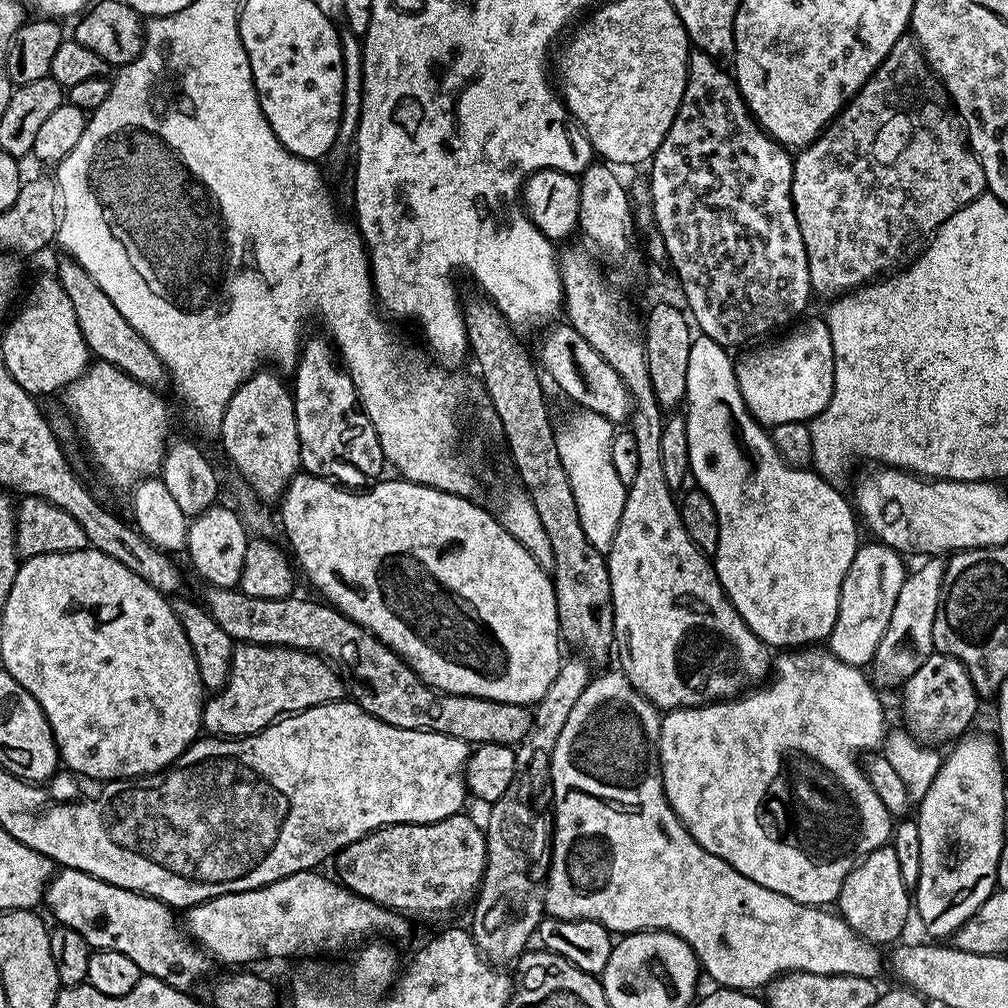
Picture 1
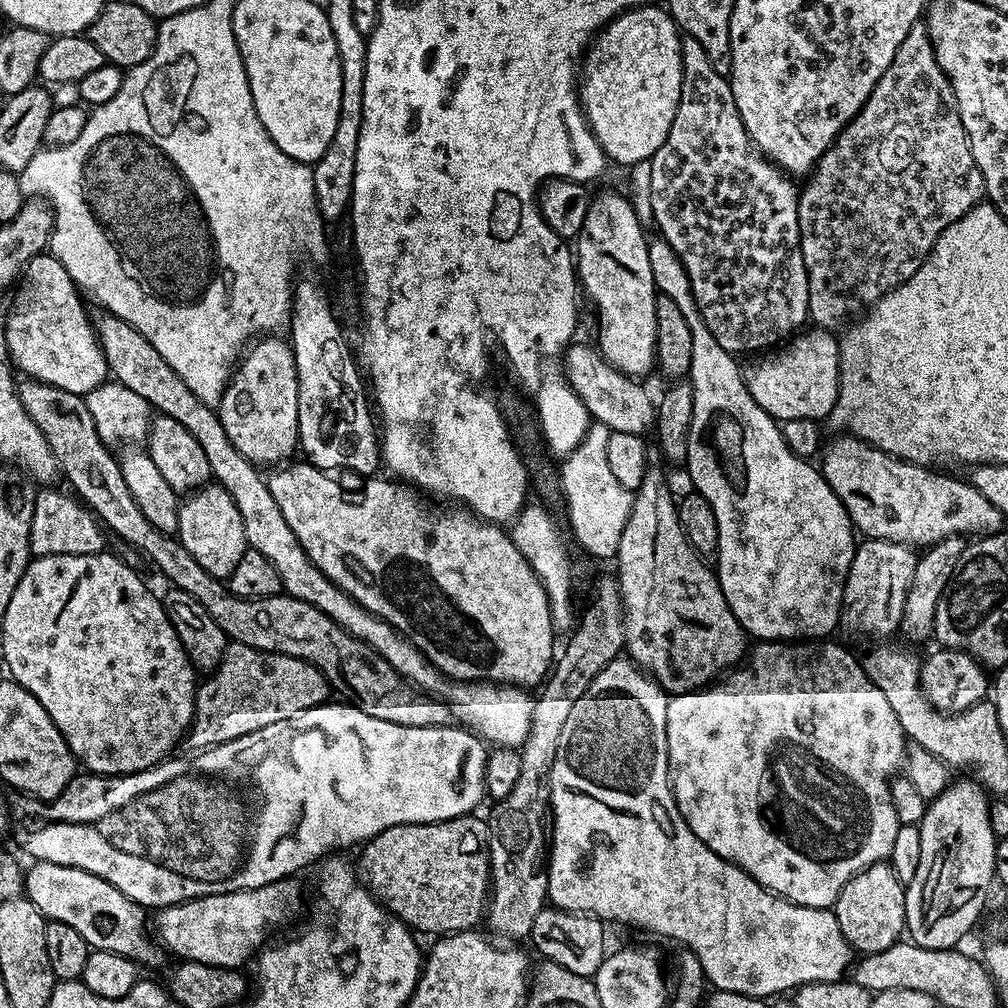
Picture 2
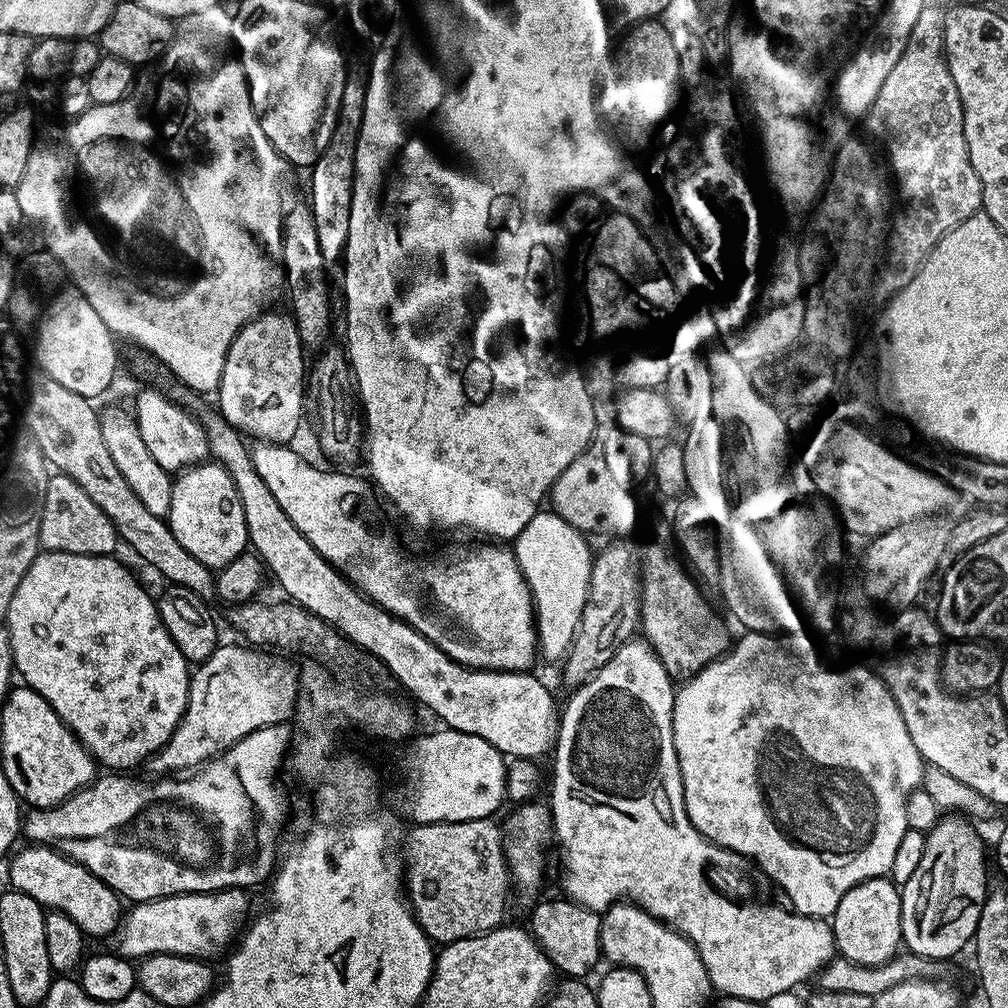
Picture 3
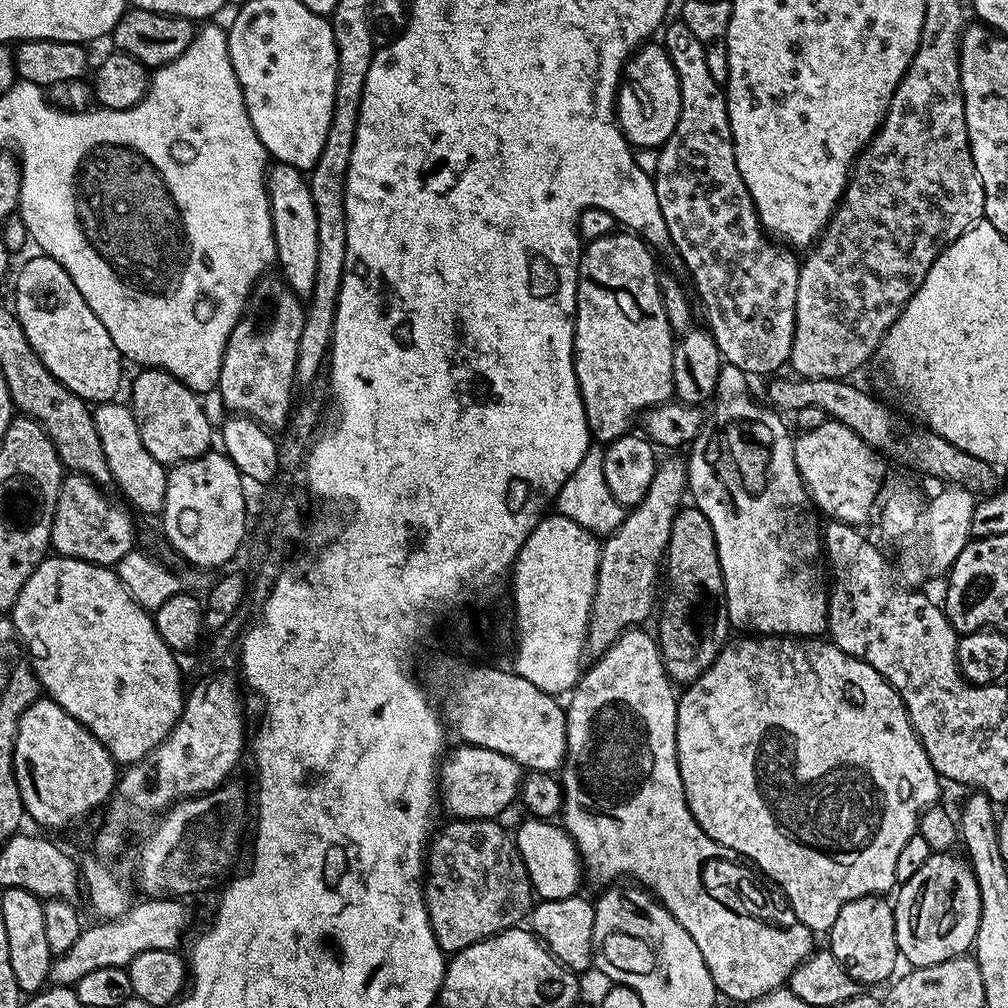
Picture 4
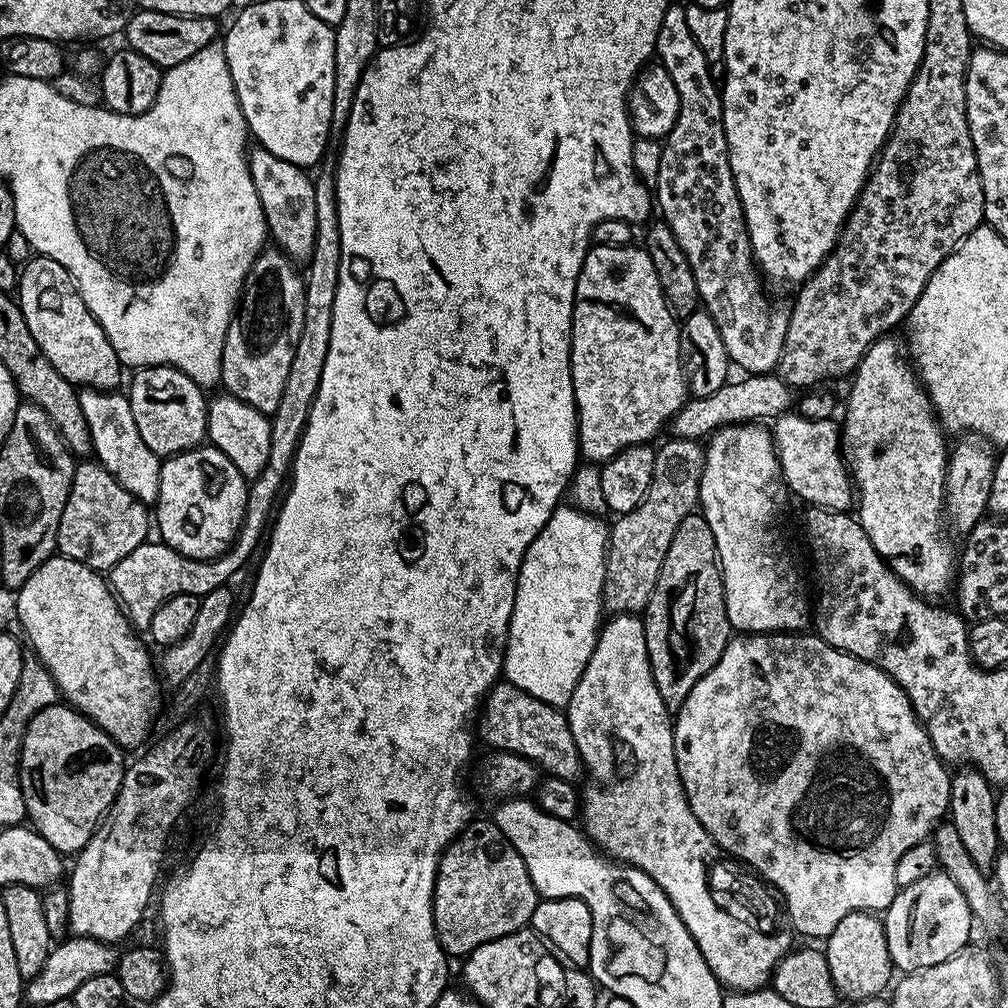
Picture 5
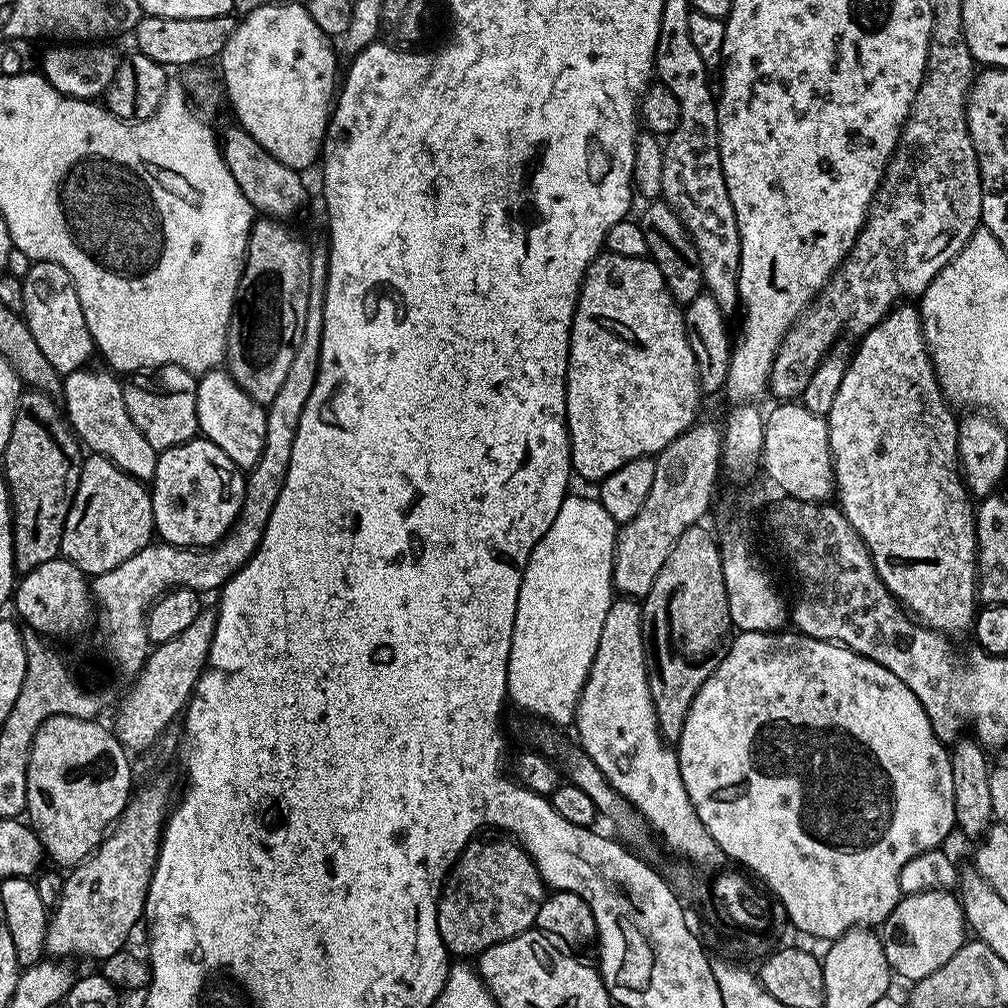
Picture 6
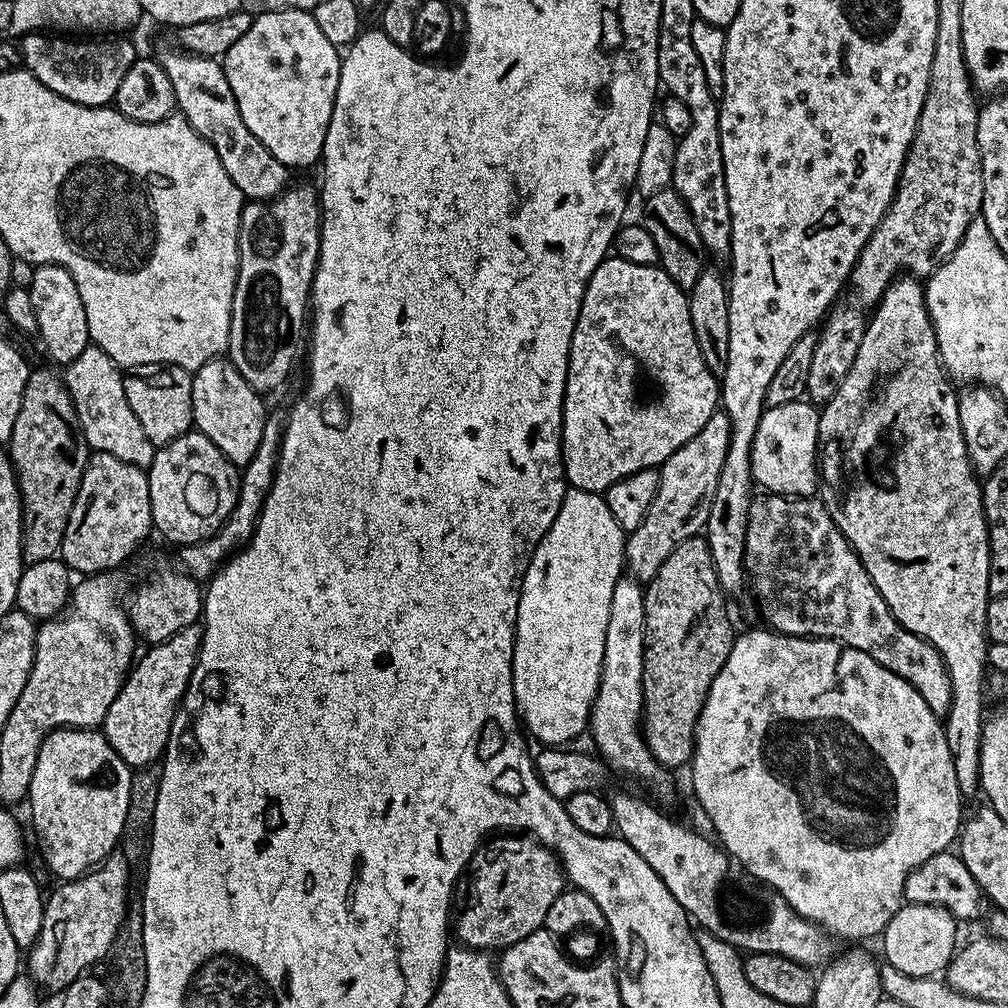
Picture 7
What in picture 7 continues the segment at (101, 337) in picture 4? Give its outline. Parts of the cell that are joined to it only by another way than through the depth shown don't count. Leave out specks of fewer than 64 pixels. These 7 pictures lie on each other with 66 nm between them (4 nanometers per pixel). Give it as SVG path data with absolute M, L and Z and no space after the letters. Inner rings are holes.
M40 264L34 269L29 292L38 317L38 336L53 360L66 366L89 345L85 307L73 276L60 264Z

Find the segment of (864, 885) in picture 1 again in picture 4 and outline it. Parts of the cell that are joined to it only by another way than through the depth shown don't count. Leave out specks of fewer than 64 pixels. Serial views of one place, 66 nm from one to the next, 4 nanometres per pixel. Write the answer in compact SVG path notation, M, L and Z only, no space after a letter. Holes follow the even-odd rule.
M883 895L863 896L854 898L854 902L846 902L846 906L838 910L838 918L834 918L834 926L828 929L826 939L832 956L838 958L846 974L860 981L861 985L880 984L883 980L893 979L892 971L896 968L898 953L896 919L891 899Z

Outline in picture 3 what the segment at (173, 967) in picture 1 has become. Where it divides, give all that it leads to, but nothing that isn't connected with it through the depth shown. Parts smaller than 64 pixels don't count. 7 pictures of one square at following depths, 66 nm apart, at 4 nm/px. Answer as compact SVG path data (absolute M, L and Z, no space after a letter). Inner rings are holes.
M27 846L11 857L8 880L15 891L30 894L45 908L53 912L64 912L84 931L85 937L108 936L119 929L122 923L121 897L106 882L86 870L77 860L69 860L55 848Z

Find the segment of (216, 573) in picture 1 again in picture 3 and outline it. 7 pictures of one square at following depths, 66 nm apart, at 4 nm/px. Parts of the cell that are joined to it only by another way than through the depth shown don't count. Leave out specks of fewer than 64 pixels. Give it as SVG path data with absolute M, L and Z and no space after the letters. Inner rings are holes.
M196 464L175 477L167 517L170 530L198 562L219 570L238 558L249 547L246 517L238 490L223 465Z

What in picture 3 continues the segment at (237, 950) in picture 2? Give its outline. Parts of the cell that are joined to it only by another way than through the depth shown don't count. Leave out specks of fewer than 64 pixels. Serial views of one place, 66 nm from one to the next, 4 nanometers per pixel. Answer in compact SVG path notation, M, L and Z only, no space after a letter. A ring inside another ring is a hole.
M226 888L223 892L191 892L133 903L115 933L115 951L125 958L152 955L211 958L219 952L227 953L245 923L248 895L242 888Z

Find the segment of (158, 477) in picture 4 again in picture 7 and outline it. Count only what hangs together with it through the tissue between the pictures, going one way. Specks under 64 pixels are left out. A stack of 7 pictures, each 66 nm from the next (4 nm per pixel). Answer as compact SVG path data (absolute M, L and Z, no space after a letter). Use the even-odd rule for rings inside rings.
M87 346L73 361L68 363L62 372L62 379L68 388L70 398L76 407L76 417L80 423L80 433L92 452L114 454L122 462L147 469L156 456L157 445L146 438L142 422L134 418L130 402L126 402L124 376L122 370L106 354L106 350Z

